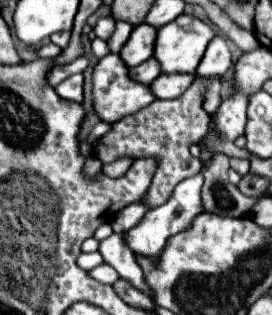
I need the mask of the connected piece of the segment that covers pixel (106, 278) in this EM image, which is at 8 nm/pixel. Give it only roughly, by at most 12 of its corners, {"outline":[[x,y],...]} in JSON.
{"outline":[[107,263],[89,271],[92,278],[112,285],[119,279],[116,270]]}

